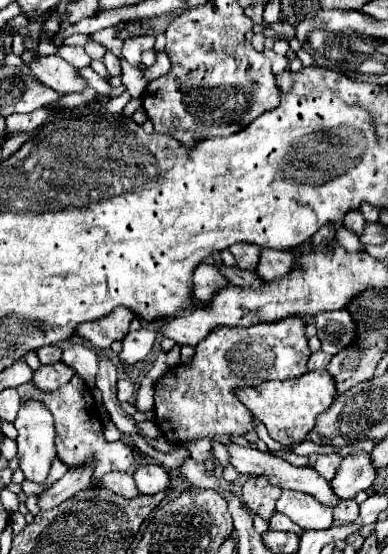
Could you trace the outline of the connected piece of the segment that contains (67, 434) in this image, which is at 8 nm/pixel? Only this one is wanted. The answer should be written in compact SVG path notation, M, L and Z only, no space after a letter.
M74 374L70 378L70 382L66 382L64 386L60 386L60 390L52 390L52 392L44 392L44 390L36 390L36 386L32 386L30 382L24 386L18 386L18 394L20 394L20 404L24 406L24 402L32 402L38 400L42 402L54 416L54 426L56 426L56 450L58 450L58 458L68 466L68 468L78 468L78 466L86 466L92 464L94 472L92 472L92 486L98 486L100 478L106 472L126 472L132 462L134 462L134 452L128 444L124 444L122 440L118 442L106 442L104 434L102 434L102 420L100 414L96 410L96 400L92 396L92 390L86 386L86 382Z

